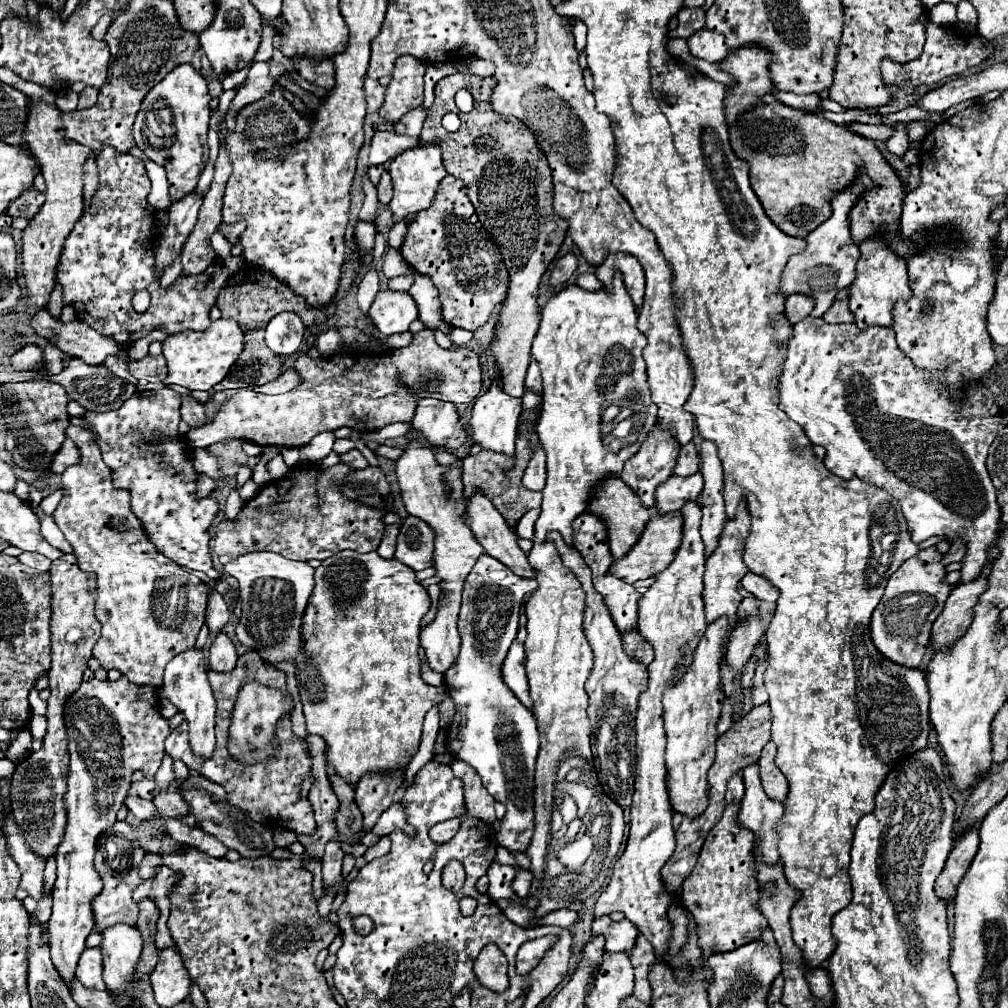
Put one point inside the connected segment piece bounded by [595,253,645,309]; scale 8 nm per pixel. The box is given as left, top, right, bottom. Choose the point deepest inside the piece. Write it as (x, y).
(633, 275)

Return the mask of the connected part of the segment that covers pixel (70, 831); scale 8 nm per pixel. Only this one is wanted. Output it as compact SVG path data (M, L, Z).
M127 677L117 681L85 681L65 705L65 723L71 753L69 791L65 795L67 831L57 851L53 915L47 929L51 933L51 961L63 981L69 983L75 977L85 939L95 925L91 901L101 893L103 885L93 867L97 837L117 821L115 815L123 807L133 771L141 769L147 777L155 777L165 755L163 743L169 735L169 723L159 711L157 689L135 685Z

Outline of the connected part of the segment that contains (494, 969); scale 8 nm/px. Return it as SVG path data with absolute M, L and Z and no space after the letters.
M485 947L475 959L475 975L481 985L501 993L509 985L507 959L503 957L503 953L499 953L497 947Z

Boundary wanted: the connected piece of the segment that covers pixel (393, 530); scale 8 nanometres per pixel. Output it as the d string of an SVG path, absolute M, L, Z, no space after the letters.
M395 523L395 525L387 525L385 527L385 533L383 533L383 539L381 539L381 545L377 549L377 553L385 559L393 557L395 553L395 539L397 539L397 533L399 533L399 527L401 523Z

